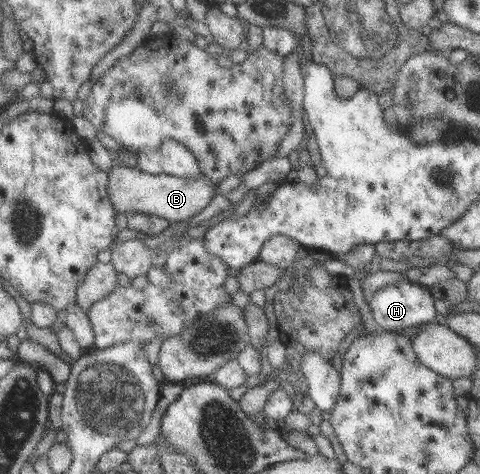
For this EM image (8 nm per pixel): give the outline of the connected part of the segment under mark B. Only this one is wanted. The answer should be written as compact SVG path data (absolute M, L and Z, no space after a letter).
M117 162L106 172L106 194L116 214L138 212L155 215L169 222L181 222L202 211L214 196L213 184L203 174L194 179L182 179L166 174L152 175Z

